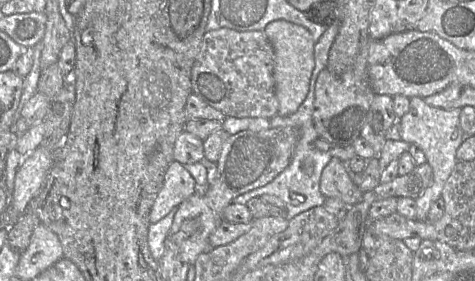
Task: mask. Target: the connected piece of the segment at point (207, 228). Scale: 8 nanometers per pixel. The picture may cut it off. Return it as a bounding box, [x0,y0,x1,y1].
[168,192,218,265]

